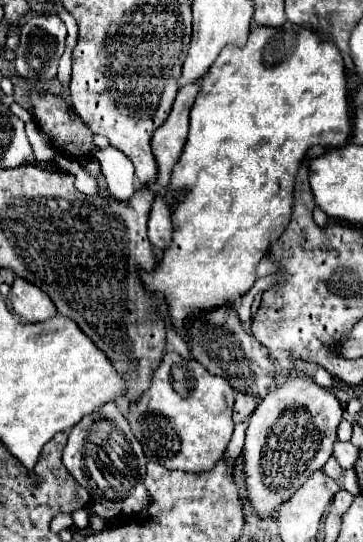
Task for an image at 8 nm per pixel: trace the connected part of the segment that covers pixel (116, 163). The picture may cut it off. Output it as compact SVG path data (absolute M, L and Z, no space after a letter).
M113 145L95 151L95 159L101 163L109 195L113 199L129 201L129 197L135 193L135 173L131 161L123 157L123 153L119 153Z

